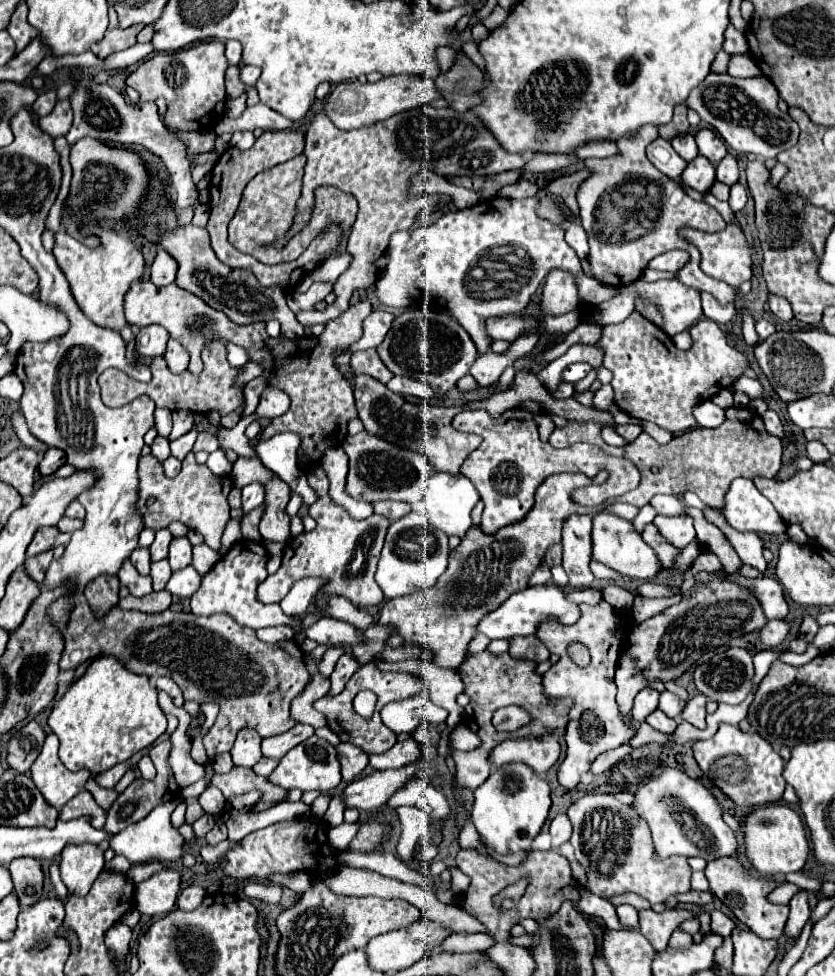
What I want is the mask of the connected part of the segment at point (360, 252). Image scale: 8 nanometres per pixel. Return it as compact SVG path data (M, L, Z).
M422 105L422 107L416 107L416 109L410 109L410 111L404 111L404 113L398 113L382 123L376 123L374 127L364 127L362 131L340 131L336 129L324 113L318 113L306 133L306 147L304 147L304 153L308 157L308 163L306 163L306 171L304 171L304 189L302 189L302 197L300 197L300 203L298 203L298 215L294 219L294 227L290 229L288 237L294 235L296 231L300 231L308 217L312 214L312 201L314 201L314 189L320 187L320 185L332 185L332 187L338 187L346 193L352 193L358 201L358 219L356 223L352 225L352 233L348 237L348 251L350 255L354 257L350 269L346 273L340 275L340 279L334 283L334 293L336 293L336 301L332 305L328 305L323 311L310 310L302 311L296 315L298 321L304 325L304 323L328 323L332 319L336 319L340 313L346 311L348 307L348 301L354 293L354 289L358 287L370 287L374 281L376 281L376 267L372 265L386 249L388 245L388 239L394 231L404 231L404 229L410 229L410 225L414 223L416 215L420 211L434 211L439 201L437 195L422 195L422 197L416 197L412 199L407 197L406 189L408 189L408 181L410 175L414 175L416 171L420 169L428 169L428 171L434 171L438 175L494 175L494 173L502 173L502 171L510 171L510 169L520 169L526 161L522 159L522 155L510 155L506 151L502 151L502 147L498 147L498 143L494 143L494 137L490 135L490 131L486 131L486 127L482 127L482 121L466 111L466 113L458 113L458 111L452 111L448 107L442 107L442 109L434 109L430 105Z

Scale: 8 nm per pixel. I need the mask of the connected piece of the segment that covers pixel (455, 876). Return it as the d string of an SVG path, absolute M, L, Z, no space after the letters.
M448 867L451 873L451 890L456 893L463 893L470 884L470 878L462 873L457 867Z

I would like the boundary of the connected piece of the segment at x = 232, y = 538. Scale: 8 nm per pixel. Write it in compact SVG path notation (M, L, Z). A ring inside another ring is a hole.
M232 519L228 525L226 525L226 531L222 535L222 545L218 549L220 555L224 555L238 539L242 539L242 533L240 533L240 519Z

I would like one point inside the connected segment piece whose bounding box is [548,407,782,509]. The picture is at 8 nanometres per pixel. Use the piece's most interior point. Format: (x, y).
(705, 461)

